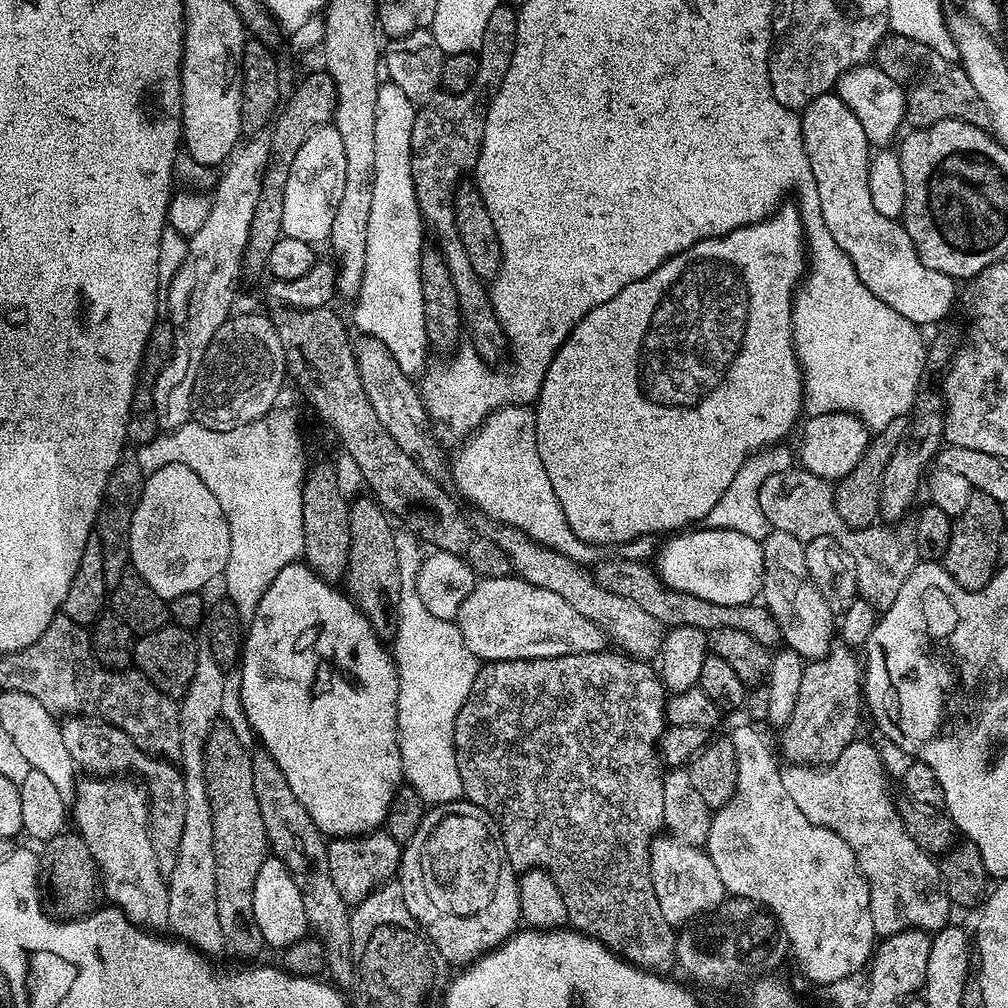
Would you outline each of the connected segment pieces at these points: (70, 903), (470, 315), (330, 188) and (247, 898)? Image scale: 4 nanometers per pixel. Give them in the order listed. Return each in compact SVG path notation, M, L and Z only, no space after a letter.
M65 830L54 838L43 841L44 848L38 852L38 871L34 880L40 889L40 903L45 912L57 920L79 920L96 911L102 896L100 871L94 862L94 854L90 854L90 846L75 830Z
M502 2L497 6L494 14L490 14L490 22L486 22L486 34L482 34L482 46L478 53L480 58L478 78L474 78L470 90L459 94L437 90L433 96L423 101L422 106L417 107L414 134L410 134L414 190L418 198L420 217L424 220L425 229L440 239L438 248L444 261L448 263L450 278L458 294L463 327L467 335L468 332L472 335L471 347L475 348L476 353L485 362L496 362L492 360L498 359L502 354L505 355L504 331L492 309L490 292L485 281L474 274L470 258L466 258L466 250L462 250L462 242L456 237L452 203L457 188L467 177L464 175L479 165L488 108L498 94L506 78L506 70L510 70L510 62L514 58L517 15L517 9L507 8L507 3Z
M335 126L315 128L302 142L290 174L286 178L286 190L282 198L282 233L306 246L316 246L319 240L328 240L334 226L334 214L338 214L338 202L342 202L342 190L346 186L346 153L342 137Z
M227 726L213 728L204 747L204 777L214 822L218 922L229 953L256 956L265 943L254 922L254 878L258 878L258 870L262 870L262 862L268 859L270 849L262 810L258 810L258 798L254 798L252 757L240 740L243 739Z

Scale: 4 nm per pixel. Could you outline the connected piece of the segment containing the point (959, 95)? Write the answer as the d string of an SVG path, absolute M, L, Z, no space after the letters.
M889 34L877 46L874 63L889 78L894 78L902 90L906 120L909 120L912 128L925 128L943 120L961 120L983 129L989 127L990 113L981 95L974 90L966 70L956 60L942 58L938 50L930 50L930 46L922 46L922 42Z

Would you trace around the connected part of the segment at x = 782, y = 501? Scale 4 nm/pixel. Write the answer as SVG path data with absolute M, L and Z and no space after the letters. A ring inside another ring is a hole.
M793 466L786 472L776 472L760 487L758 509L772 523L771 527L778 532L794 534L794 538L805 542L825 536L834 538L838 546L846 550L854 558L854 566L858 570L859 599L873 604L877 610L892 605L898 598L898 590L910 578L916 569L916 541L911 527L873 526L870 528L851 528L842 522L836 509L836 493L829 481L818 478L818 474L810 474L803 467Z

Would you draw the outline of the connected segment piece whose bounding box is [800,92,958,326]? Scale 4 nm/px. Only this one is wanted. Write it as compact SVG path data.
M827 92L814 102L810 102L802 109L800 116L804 149L810 162L810 170L814 174L814 182L818 186L818 202L822 202L822 218L826 218L826 230L834 234L834 242L838 242L840 249L848 255L850 262L854 262L854 270L858 270L858 278L870 290L870 294L877 296L890 310L898 310L902 318L911 324L925 326L931 320L947 321L948 311L952 303L958 300L958 284L946 274L938 274L938 270L930 270L930 266L922 266L922 258L918 258L918 250L914 250L914 242L910 234L904 229L903 223L882 218L878 210L874 210L874 201L870 199L870 178L868 177L868 162L870 159L870 145L866 138L866 130L862 130L862 122L842 102L842 98Z

